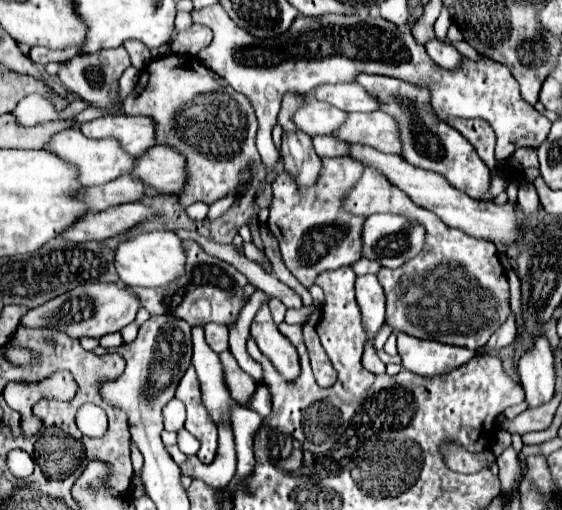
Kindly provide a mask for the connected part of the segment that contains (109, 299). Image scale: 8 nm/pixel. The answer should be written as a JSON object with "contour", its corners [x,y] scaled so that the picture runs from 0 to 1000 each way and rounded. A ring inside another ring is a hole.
{"contour":[[[142,557],[139,565],[100,580],[100,588],[50,608],[36,631],[43,643],[103,647],[121,655],[125,663],[181,663],[185,655],[214,651],[221,639],[228,639],[242,624],[246,604],[249,592],[242,588],[242,580],[235,580],[235,573],[228,573],[214,557]]]}

